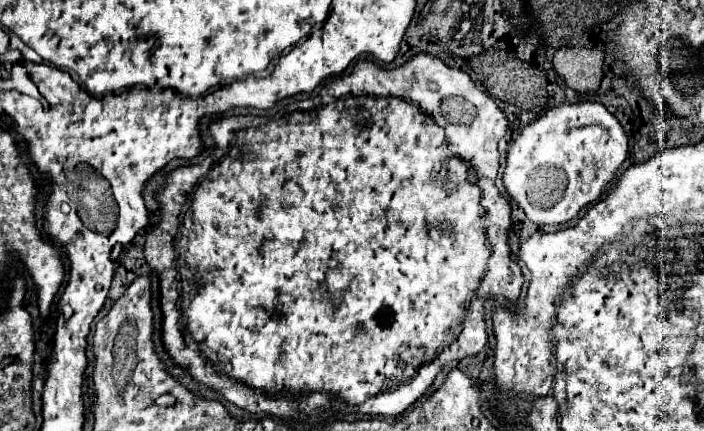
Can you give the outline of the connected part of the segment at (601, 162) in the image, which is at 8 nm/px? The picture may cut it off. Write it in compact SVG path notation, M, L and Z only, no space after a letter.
M559 103L529 123L507 147L507 167L503 183L511 199L536 224L565 224L577 216L581 207L599 199L613 181L617 169L627 157L627 135L621 123L595 103Z

